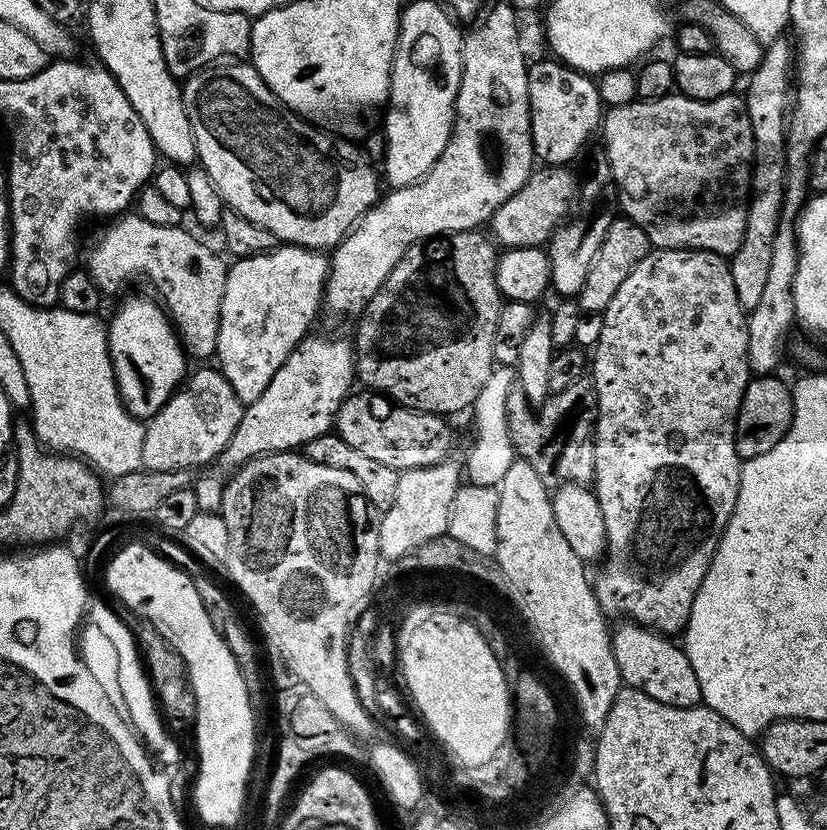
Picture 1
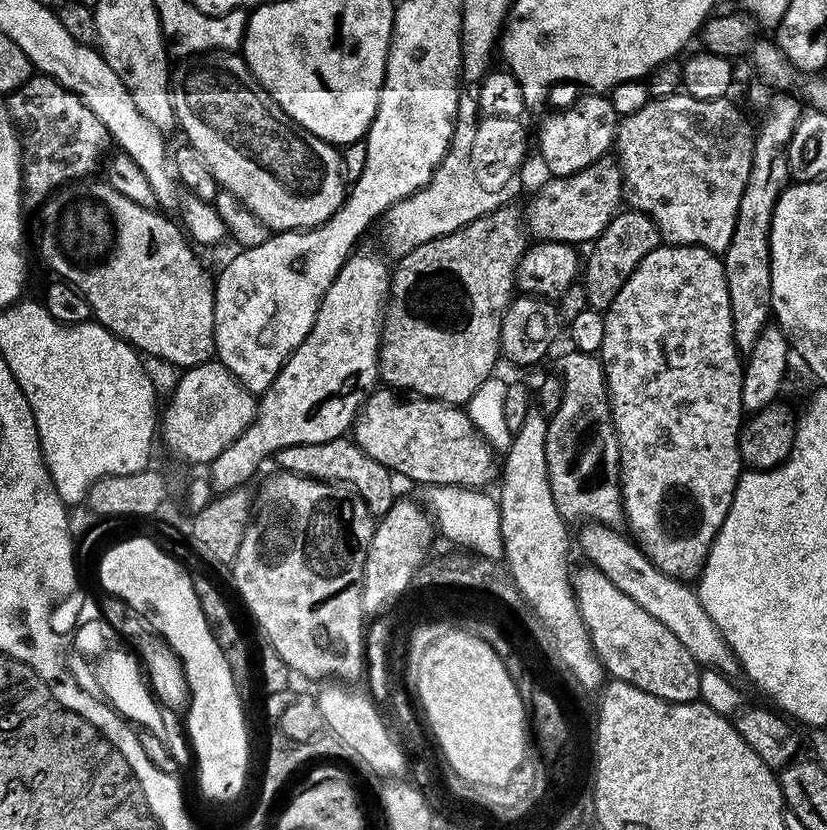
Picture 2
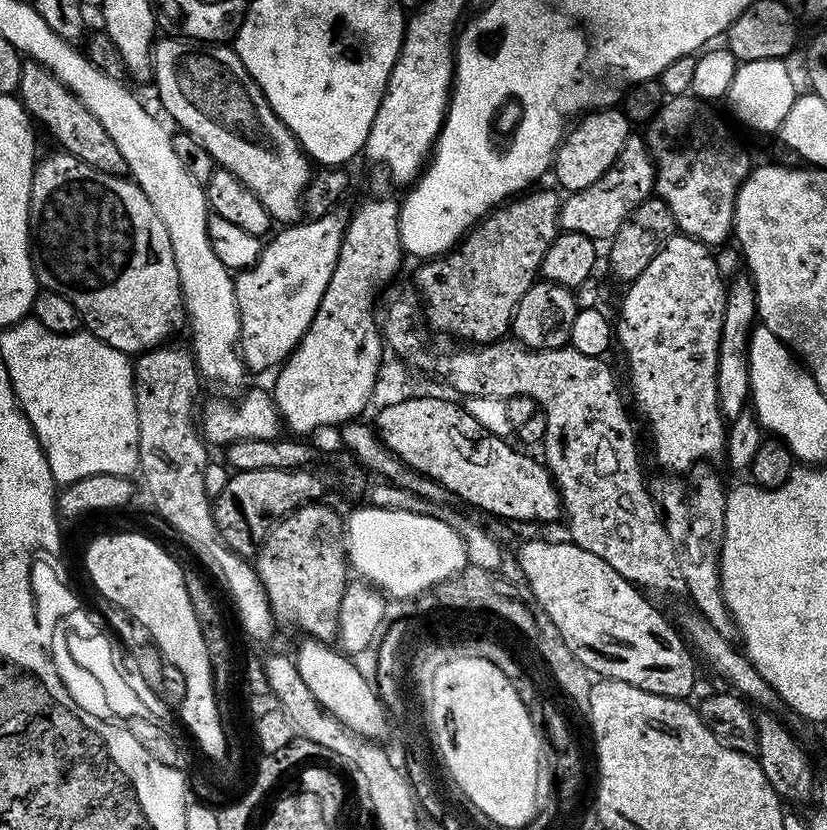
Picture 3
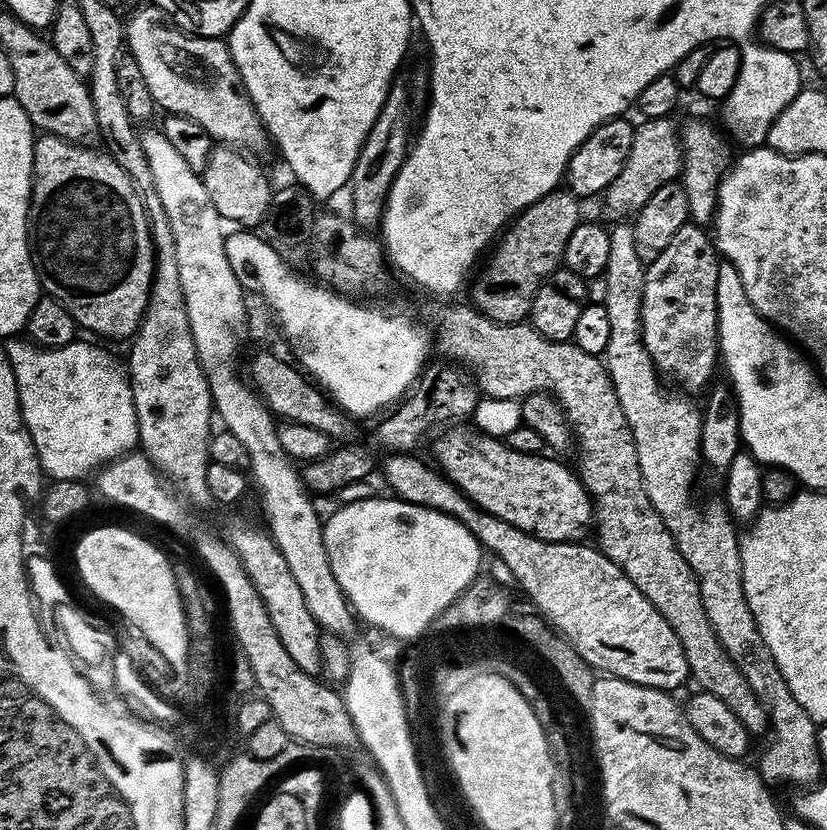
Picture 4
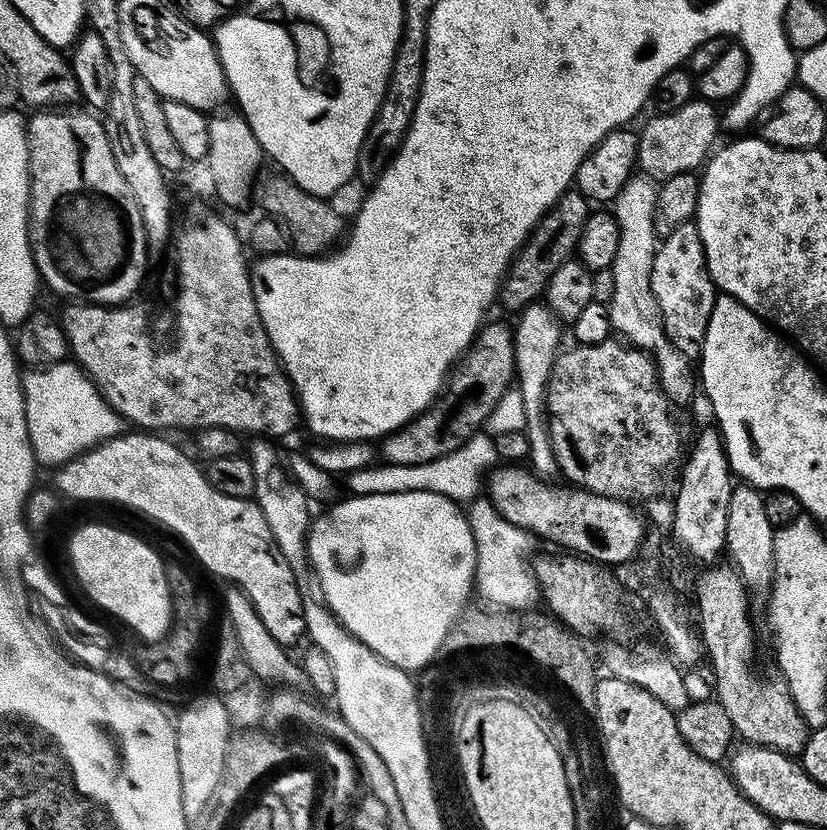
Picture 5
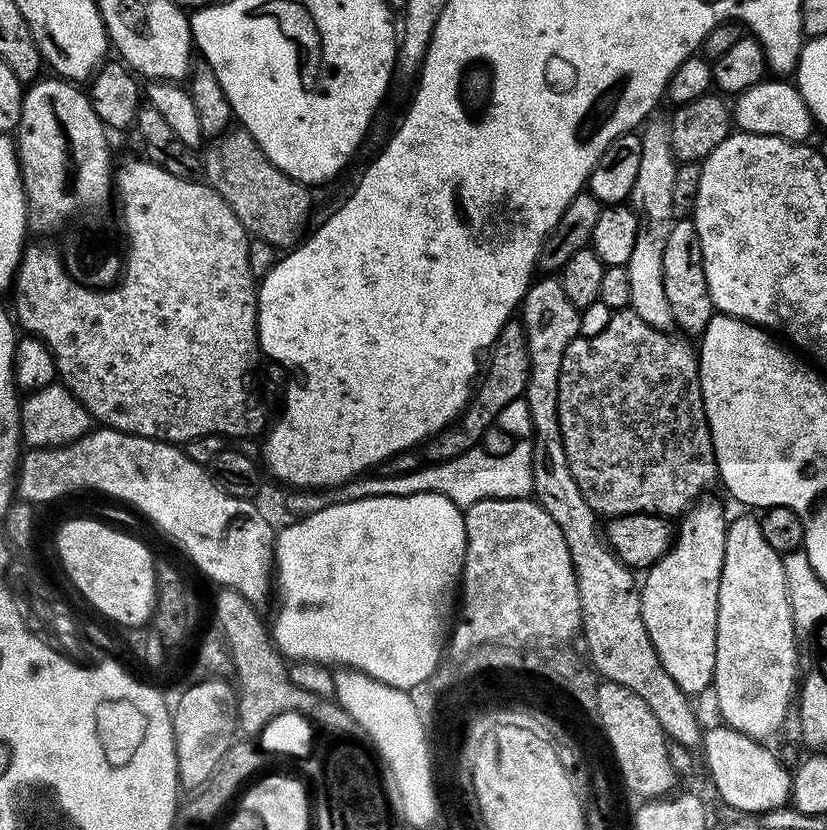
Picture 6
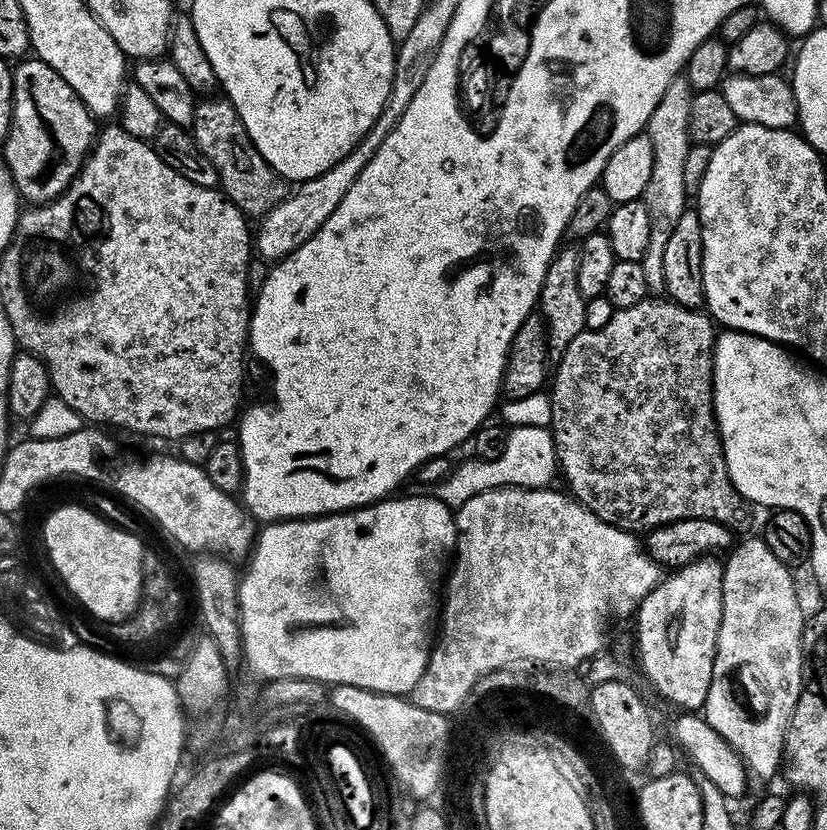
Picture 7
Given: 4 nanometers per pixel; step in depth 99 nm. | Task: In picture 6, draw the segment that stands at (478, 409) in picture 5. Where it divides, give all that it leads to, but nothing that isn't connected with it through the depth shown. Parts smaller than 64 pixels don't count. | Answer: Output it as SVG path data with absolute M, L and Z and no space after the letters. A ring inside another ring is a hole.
M519 319L508 320L506 326L502 326L500 336L491 349L490 355L492 355L492 361L488 364L488 373L485 374L484 381L482 376L479 383L475 385L468 407L448 427L443 428L427 441L429 461L439 462L458 458L459 455L477 447L482 434L486 434L486 430L495 425L498 414L502 414L502 406L523 397L530 378L530 350L526 342L526 330Z

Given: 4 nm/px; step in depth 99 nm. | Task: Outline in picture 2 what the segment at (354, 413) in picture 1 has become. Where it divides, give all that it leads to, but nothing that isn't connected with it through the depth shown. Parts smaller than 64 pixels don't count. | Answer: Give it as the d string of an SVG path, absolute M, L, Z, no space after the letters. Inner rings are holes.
M381 387L365 399L356 415L356 423L350 429L350 436L362 451L374 458L374 462L382 462L382 466L386 466L397 477L405 476L416 484L422 484L421 486L456 484L458 487L484 490L498 476L498 460L494 450L474 426L467 411L455 404L443 404L441 400L401 398L393 389Z

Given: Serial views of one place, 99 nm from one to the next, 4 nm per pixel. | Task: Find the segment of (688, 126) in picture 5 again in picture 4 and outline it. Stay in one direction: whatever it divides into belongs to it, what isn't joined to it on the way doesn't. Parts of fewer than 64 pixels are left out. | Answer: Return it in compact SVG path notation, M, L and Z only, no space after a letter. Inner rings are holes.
M663 116L653 120L641 119L635 125L634 143L630 145L630 158L626 158L626 166L622 166L622 174L610 182L610 186L602 193L604 208L612 218L628 218L640 211L640 207L650 202L650 194L655 194L662 186L673 183L679 177L681 168L684 167L684 155L680 149L678 124L675 119Z

